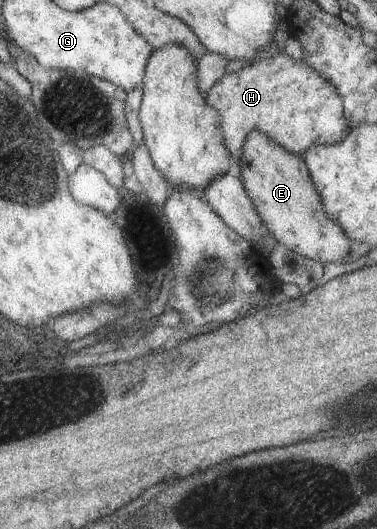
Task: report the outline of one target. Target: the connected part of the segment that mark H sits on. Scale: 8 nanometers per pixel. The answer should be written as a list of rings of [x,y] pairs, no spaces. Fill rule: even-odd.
[[[285,52],[254,61],[236,72],[225,73],[207,92],[205,98],[220,114],[220,130],[224,136],[224,144],[236,160],[242,156],[244,142],[252,130],[260,130],[262,134],[270,136],[288,152],[304,154],[314,144],[331,145],[343,141],[351,129],[350,122],[344,116],[343,100],[338,90],[330,82],[326,82],[314,68],[310,68],[310,64],[294,59]]]

